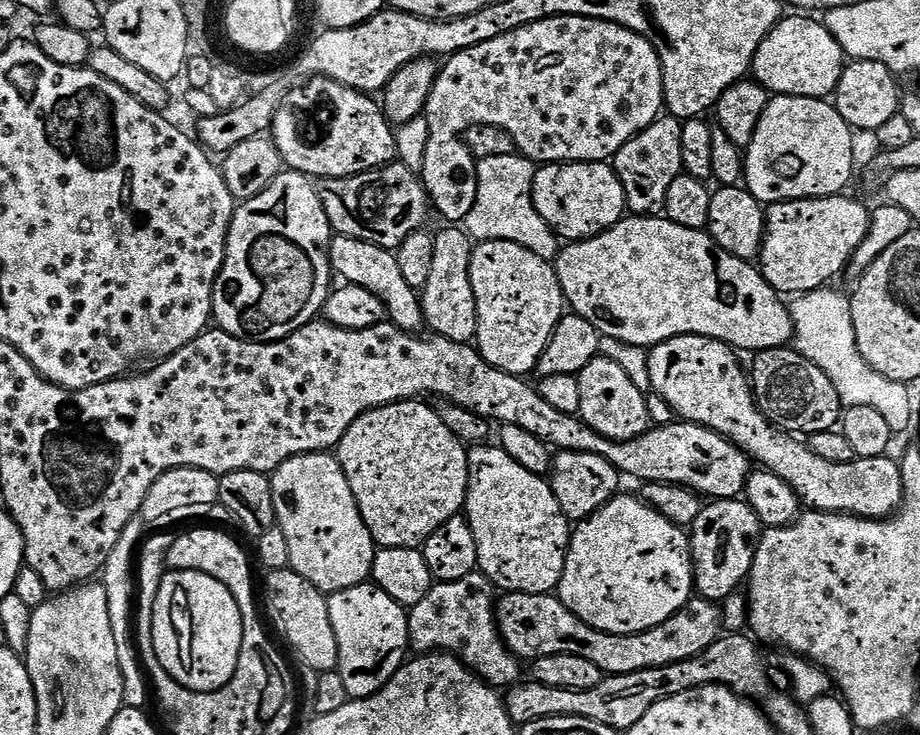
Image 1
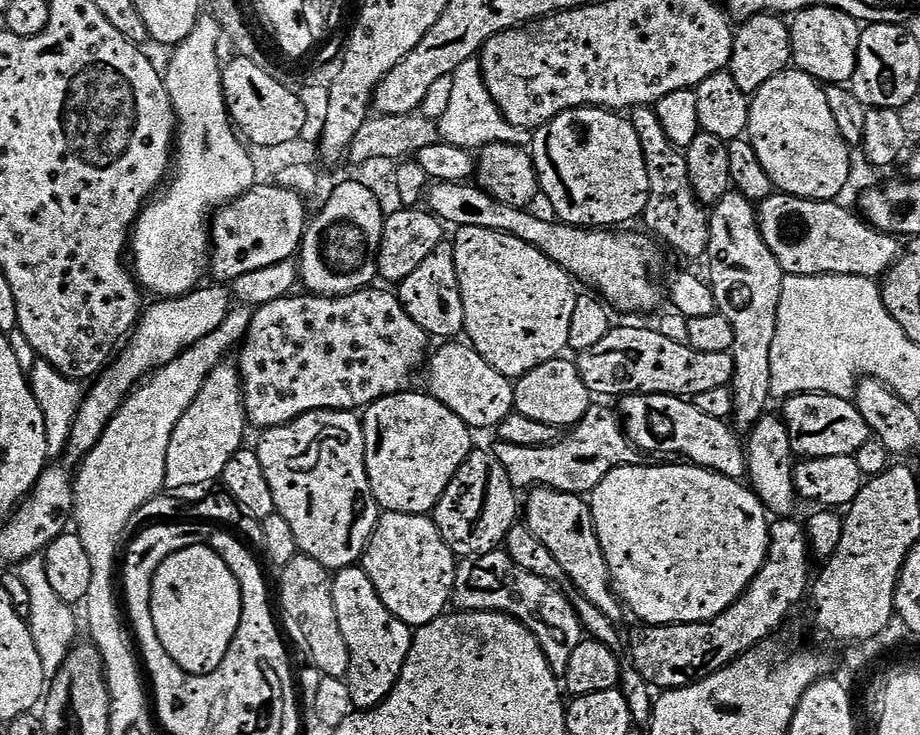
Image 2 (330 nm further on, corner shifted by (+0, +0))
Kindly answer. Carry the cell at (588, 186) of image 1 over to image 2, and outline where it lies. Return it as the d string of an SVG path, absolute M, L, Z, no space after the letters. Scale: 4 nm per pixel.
M571 108L558 114L549 124L535 129L530 153L535 161L537 182L543 199L552 203L563 223L589 230L608 230L613 226L628 226L632 219L643 217L648 201L648 175L642 146L627 115L608 108Z

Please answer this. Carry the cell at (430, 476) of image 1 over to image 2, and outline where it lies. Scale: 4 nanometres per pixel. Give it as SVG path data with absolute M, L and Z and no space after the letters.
M412 391L384 396L363 409L366 470L370 490L384 512L428 516L474 450L473 433L427 391Z

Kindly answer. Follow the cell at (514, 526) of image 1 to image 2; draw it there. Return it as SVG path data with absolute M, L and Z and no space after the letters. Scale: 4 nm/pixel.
M537 487L531 493L533 495L528 500L528 519L526 525L543 542L554 558L558 560L562 570L568 575L568 580L576 591L580 592L585 598L602 610L607 618L615 622L620 622L626 616L626 609L620 602L620 597L612 590L612 579L606 566L606 558L602 554L602 546L598 542L598 534L594 526L594 518L589 501L583 495L574 493L560 493L556 489Z

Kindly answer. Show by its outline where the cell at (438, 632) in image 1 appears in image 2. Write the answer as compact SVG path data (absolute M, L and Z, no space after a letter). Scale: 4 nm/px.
M505 550L461 559L456 566L450 604L461 612L502 613L526 625L535 634L557 678L564 677L575 647L584 639L579 616L566 593L556 584L524 571Z

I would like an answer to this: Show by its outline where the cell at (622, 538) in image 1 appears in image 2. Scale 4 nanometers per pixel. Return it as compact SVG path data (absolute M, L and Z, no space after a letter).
M644 462L634 465L622 465L612 469L590 493L590 507L594 526L598 534L598 542L602 546L602 554L606 558L608 573L612 579L612 590L620 597L621 604L629 613L644 620L645 625L657 624L697 624L703 620L713 621L717 616L728 611L728 607L743 595L750 586L752 579L763 568L767 558L769 545L770 513L763 502L756 497L755 492L747 483L731 480L721 472L712 472L709 468L700 468L691 462L652 462L647 468Z

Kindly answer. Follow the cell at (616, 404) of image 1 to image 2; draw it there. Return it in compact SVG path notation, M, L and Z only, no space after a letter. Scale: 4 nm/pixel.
M625 396L619 401L618 415L625 435L641 453L653 452L656 458L679 458L712 472L721 472L731 480L743 481L748 470L748 458L741 437L725 421L702 414L691 399L679 396Z

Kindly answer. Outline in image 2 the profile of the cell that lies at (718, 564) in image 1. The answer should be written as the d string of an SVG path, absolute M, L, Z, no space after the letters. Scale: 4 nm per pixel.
M765 414L753 427L746 440L748 458L747 479L756 497L776 518L788 518L793 515L798 497L794 479L794 457L788 428L779 415Z

